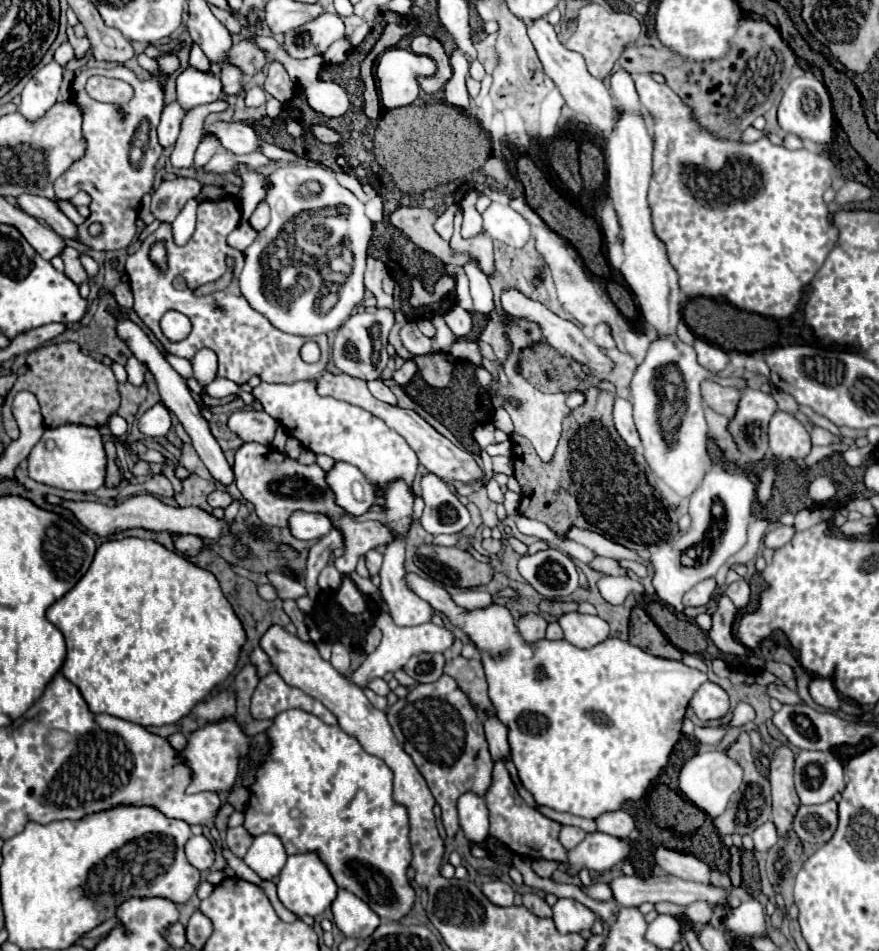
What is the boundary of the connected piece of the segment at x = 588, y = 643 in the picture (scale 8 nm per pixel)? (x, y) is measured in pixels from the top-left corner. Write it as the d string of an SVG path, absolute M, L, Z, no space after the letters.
M566 613L558 619L564 639L580 649L590 649L608 639L608 623L596 615Z

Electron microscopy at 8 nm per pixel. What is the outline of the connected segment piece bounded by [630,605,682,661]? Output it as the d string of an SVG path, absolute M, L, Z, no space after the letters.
M638 605L632 611L632 619L630 619L630 643L662 659L674 659L674 661L682 659L682 651L676 649L666 639L666 635L658 629L658 625Z

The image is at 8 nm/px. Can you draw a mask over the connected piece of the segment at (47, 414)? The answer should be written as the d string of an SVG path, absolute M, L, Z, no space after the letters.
M60 343L60 345L44 345L26 357L28 371L20 375L6 395L2 405L2 423L10 439L18 439L18 425L12 417L10 405L18 391L30 391L36 395L40 403L40 413L44 419L44 427L60 427L66 423L80 423L90 427L106 425L108 417L118 411L120 393L118 381L110 367L94 361L92 357L80 353L78 343Z

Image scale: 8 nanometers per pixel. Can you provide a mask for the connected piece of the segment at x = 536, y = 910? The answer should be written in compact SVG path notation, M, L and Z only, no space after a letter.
M524 893L522 895L522 903L528 911L532 911L538 917L552 917L552 909L550 905L546 905L546 901L534 893Z

